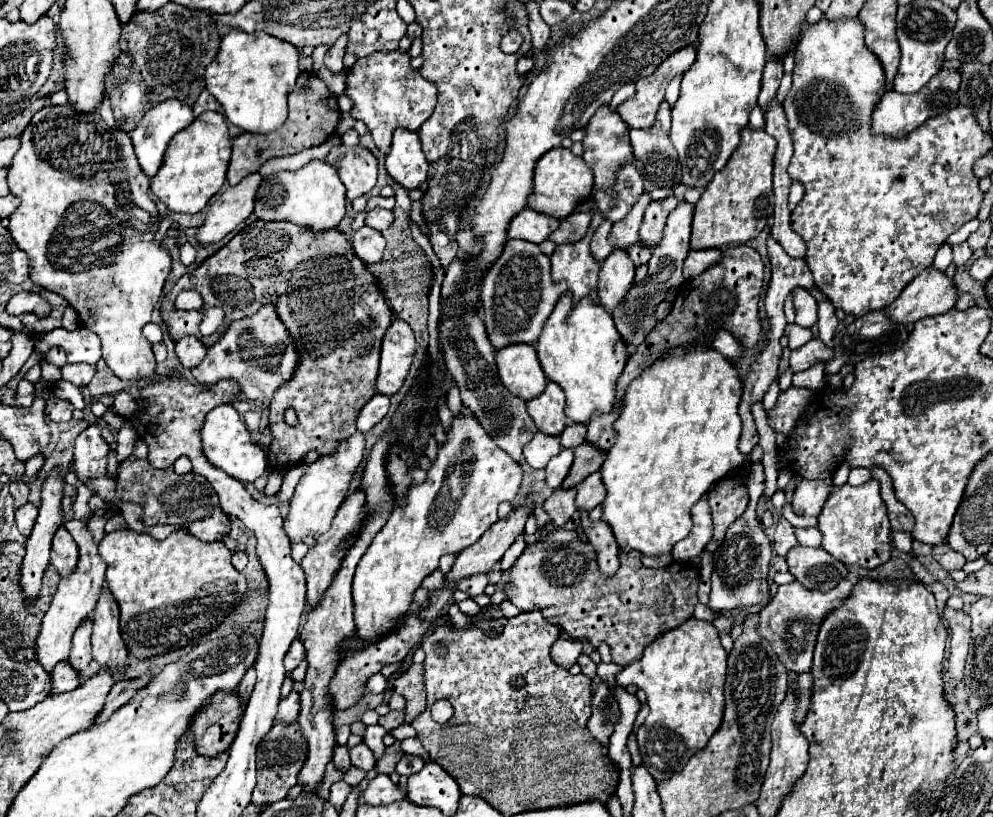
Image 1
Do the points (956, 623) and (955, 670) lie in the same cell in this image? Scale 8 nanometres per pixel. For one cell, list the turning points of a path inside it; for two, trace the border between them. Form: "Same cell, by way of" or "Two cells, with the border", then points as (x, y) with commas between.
Same cell, by way of (962, 647)

